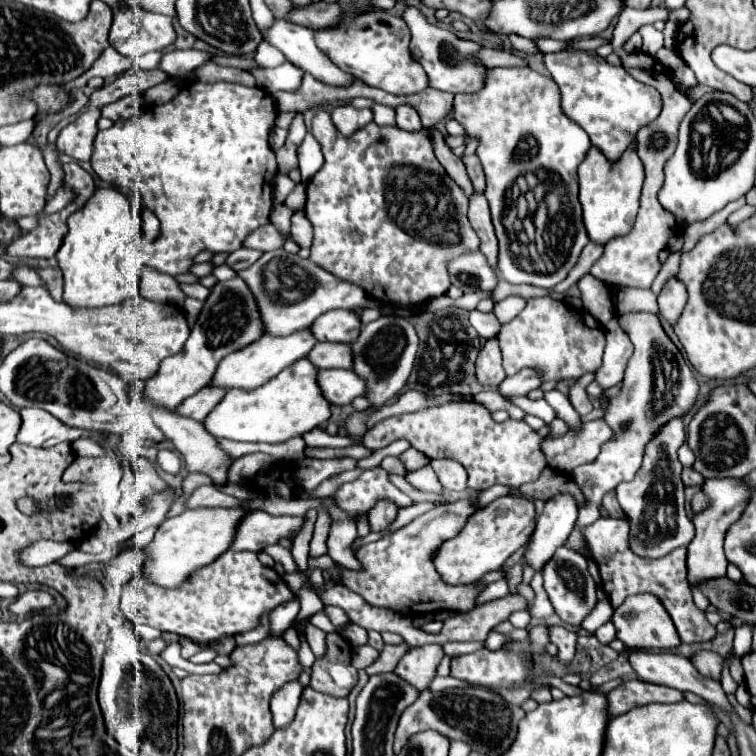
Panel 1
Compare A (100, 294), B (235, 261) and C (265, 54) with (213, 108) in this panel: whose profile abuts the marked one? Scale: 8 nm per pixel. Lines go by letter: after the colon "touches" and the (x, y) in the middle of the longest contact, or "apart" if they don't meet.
A: touches (148, 253)
B: touches (234, 250)
C: apart

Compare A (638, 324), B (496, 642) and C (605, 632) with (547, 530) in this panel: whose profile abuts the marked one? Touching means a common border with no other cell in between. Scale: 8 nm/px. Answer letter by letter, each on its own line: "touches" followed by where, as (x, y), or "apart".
A: touches (573, 527)
B: apart
C: apart

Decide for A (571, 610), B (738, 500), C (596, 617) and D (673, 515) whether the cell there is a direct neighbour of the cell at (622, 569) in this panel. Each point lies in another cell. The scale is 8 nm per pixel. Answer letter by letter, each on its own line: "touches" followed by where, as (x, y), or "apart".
A: touches (584, 556)
B: touches (689, 583)
C: touches (610, 603)
D: touches (637, 553)

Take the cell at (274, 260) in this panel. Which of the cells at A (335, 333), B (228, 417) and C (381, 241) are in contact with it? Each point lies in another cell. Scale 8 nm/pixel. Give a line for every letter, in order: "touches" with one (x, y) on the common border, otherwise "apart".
A: touches (331, 310)
B: apart
C: touches (343, 279)

